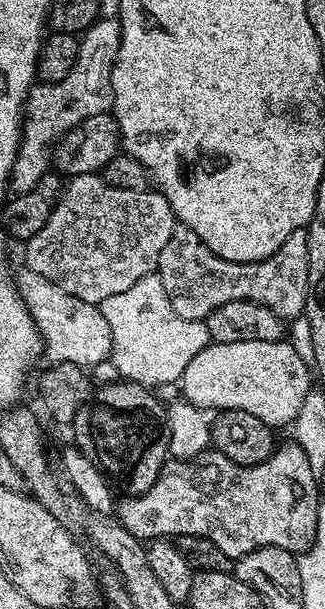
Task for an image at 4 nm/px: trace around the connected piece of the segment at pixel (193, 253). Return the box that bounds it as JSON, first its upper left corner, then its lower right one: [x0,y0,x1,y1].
[155,224,308,321]

